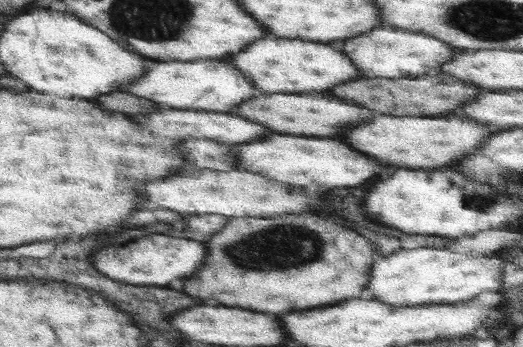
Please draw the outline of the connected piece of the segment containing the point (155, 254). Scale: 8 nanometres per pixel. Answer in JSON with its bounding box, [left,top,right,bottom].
[96,235,206,285]

